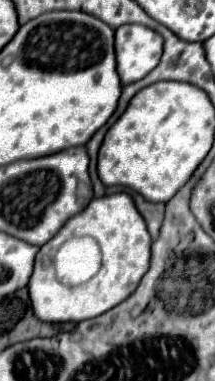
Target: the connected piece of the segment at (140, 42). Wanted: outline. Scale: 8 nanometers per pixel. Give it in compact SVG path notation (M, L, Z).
M125 24L115 30L117 72L123 84L147 76L163 54L163 38L147 26Z

